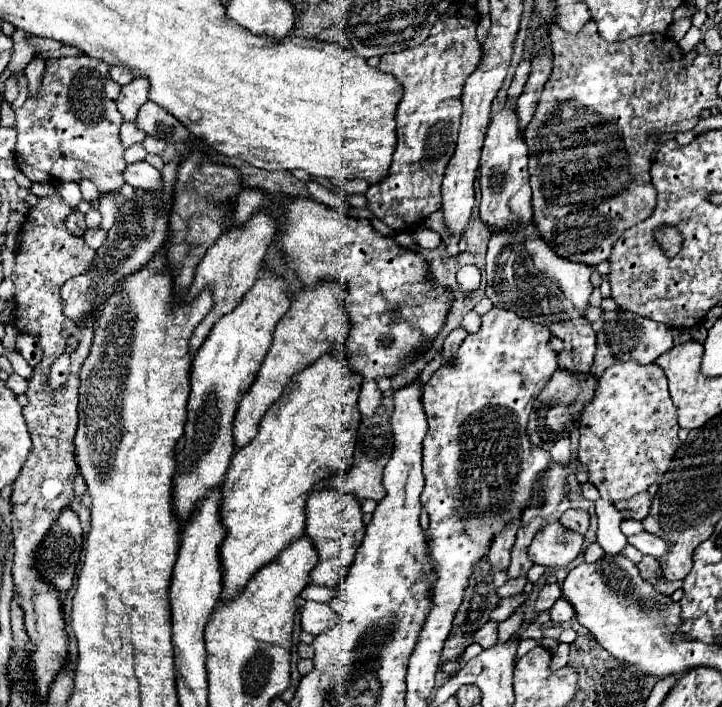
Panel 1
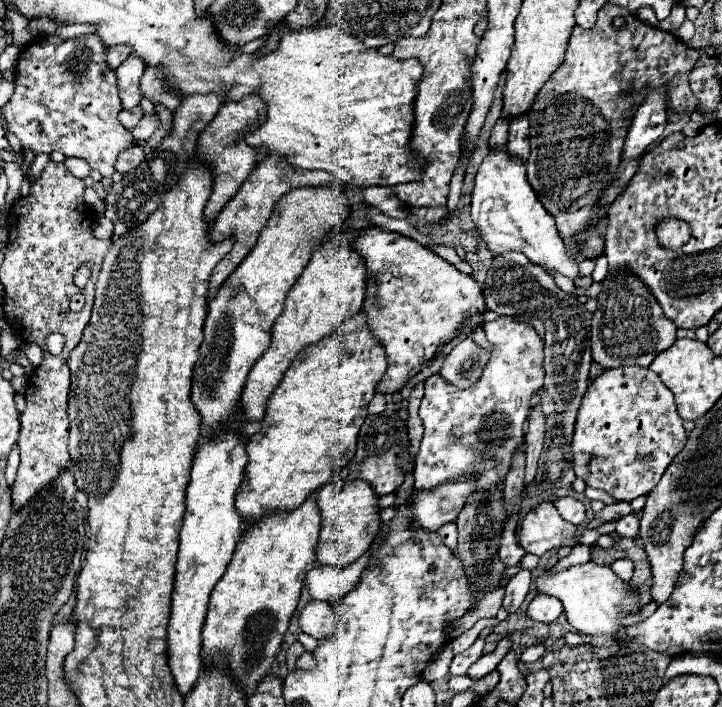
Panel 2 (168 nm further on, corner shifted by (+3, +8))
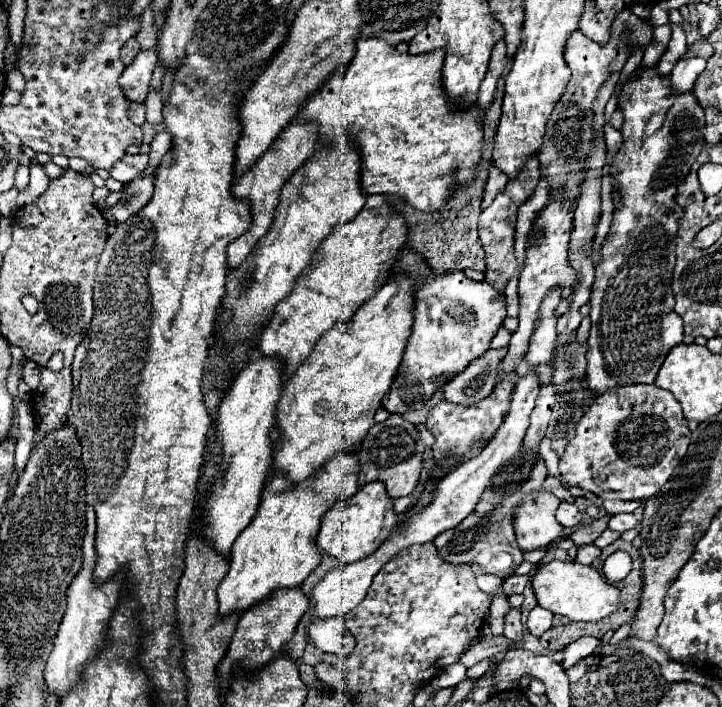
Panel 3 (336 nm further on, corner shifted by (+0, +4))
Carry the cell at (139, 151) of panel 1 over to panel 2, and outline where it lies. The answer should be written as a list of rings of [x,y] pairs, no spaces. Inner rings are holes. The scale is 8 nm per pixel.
[[[155,112],[149,114],[149,116],[143,116],[143,120],[137,124],[137,128],[133,128],[135,142],[143,142],[143,140],[147,140],[159,126],[161,126],[161,120],[159,120],[159,116],[157,116]]]

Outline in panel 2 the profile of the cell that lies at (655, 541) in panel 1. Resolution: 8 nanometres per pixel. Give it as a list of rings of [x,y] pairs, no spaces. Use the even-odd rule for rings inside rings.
[[[633,514],[621,516],[621,518],[617,520],[615,530],[617,530],[617,534],[619,534],[619,536],[633,538],[633,536],[639,532],[639,520],[637,520],[637,516],[633,516]]]

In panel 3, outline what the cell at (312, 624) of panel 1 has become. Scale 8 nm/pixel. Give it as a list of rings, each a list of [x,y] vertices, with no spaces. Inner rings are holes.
[[[314,618],[308,624],[308,636],[322,652],[348,656],[354,648],[354,636],[344,626],[342,618]]]

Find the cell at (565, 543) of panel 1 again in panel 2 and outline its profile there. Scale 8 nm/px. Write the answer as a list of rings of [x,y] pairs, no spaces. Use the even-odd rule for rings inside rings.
[[[547,500],[525,514],[519,532],[519,544],[525,548],[525,552],[543,556],[547,550],[559,548],[573,540],[575,532],[577,526],[563,520],[553,502]]]

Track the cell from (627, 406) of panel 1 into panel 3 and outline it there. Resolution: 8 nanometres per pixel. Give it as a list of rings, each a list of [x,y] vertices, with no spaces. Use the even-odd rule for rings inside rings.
[[[624,384],[596,396],[560,458],[562,486],[578,486],[600,498],[638,500],[654,496],[672,476],[690,444],[688,422],[672,392],[656,384]]]

